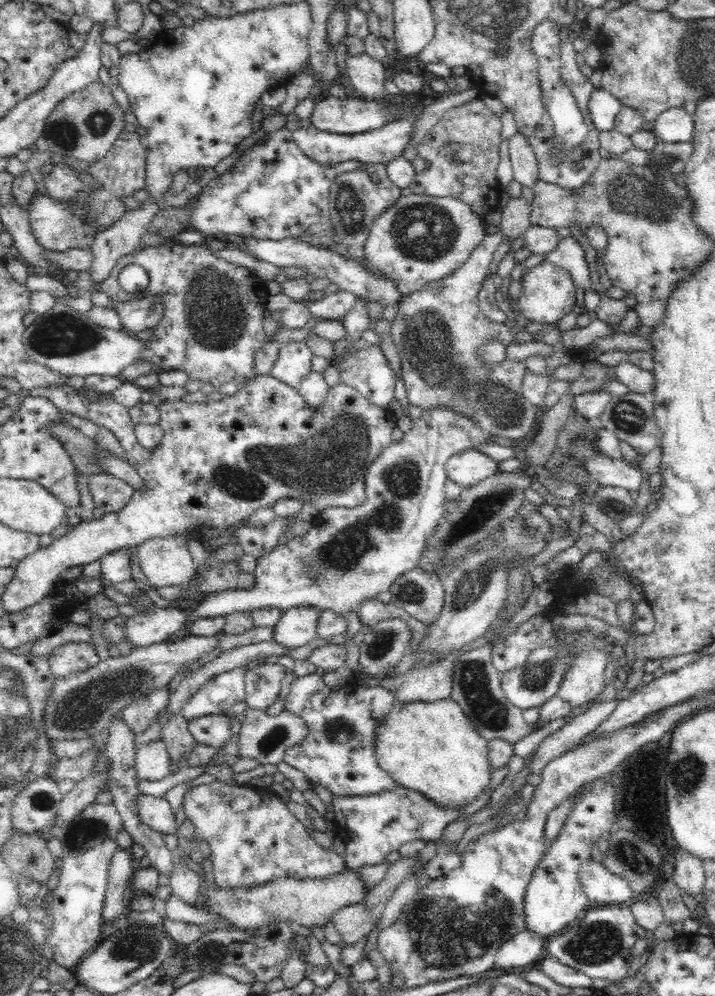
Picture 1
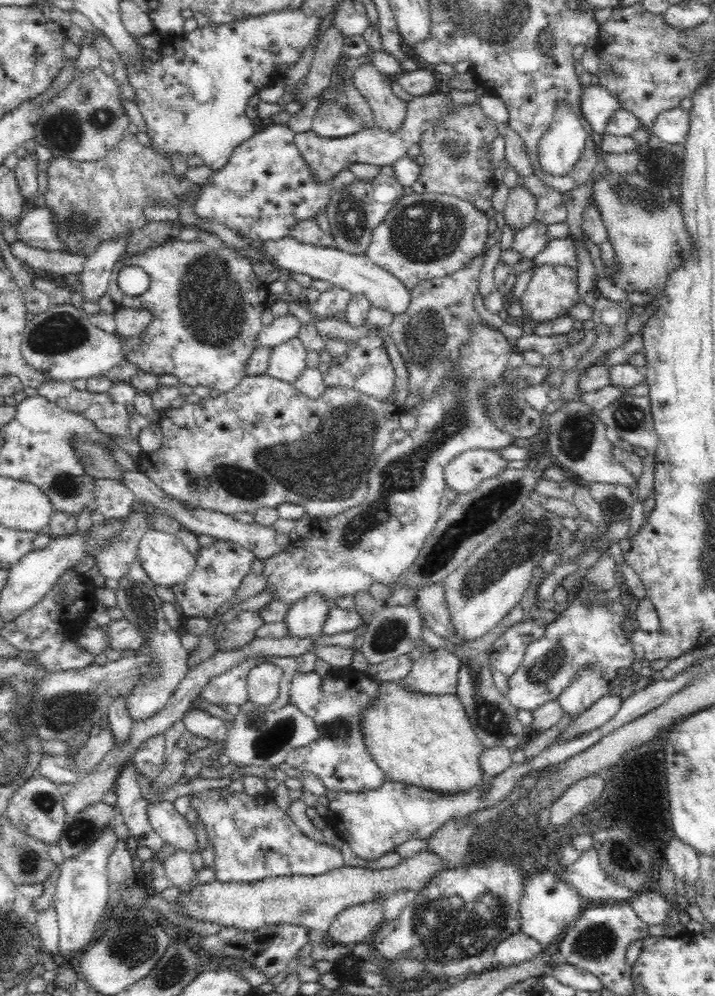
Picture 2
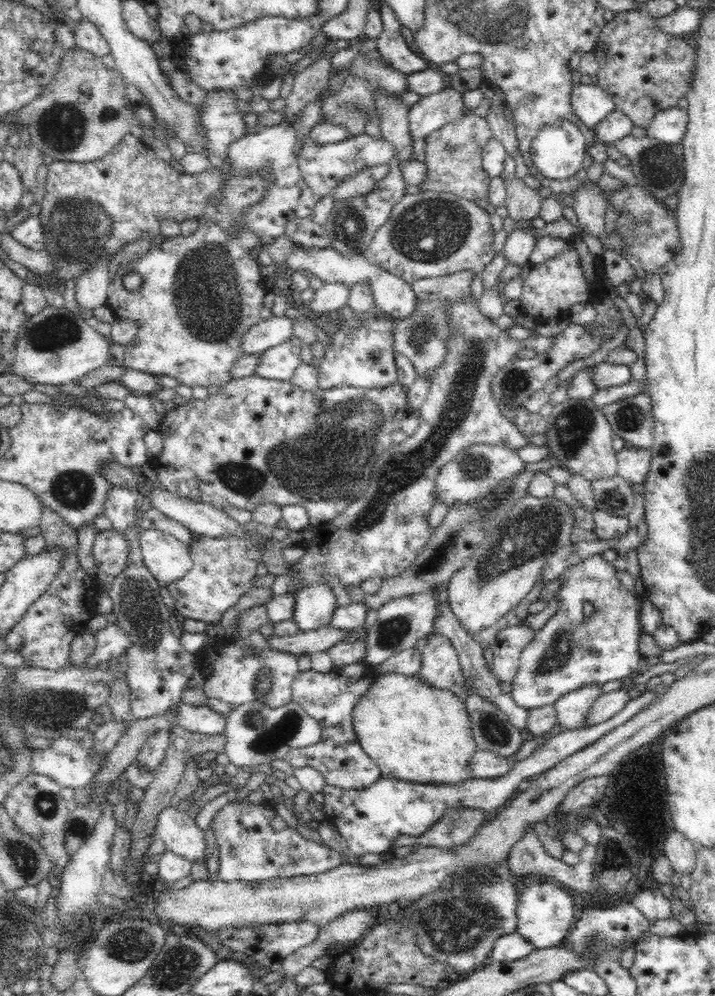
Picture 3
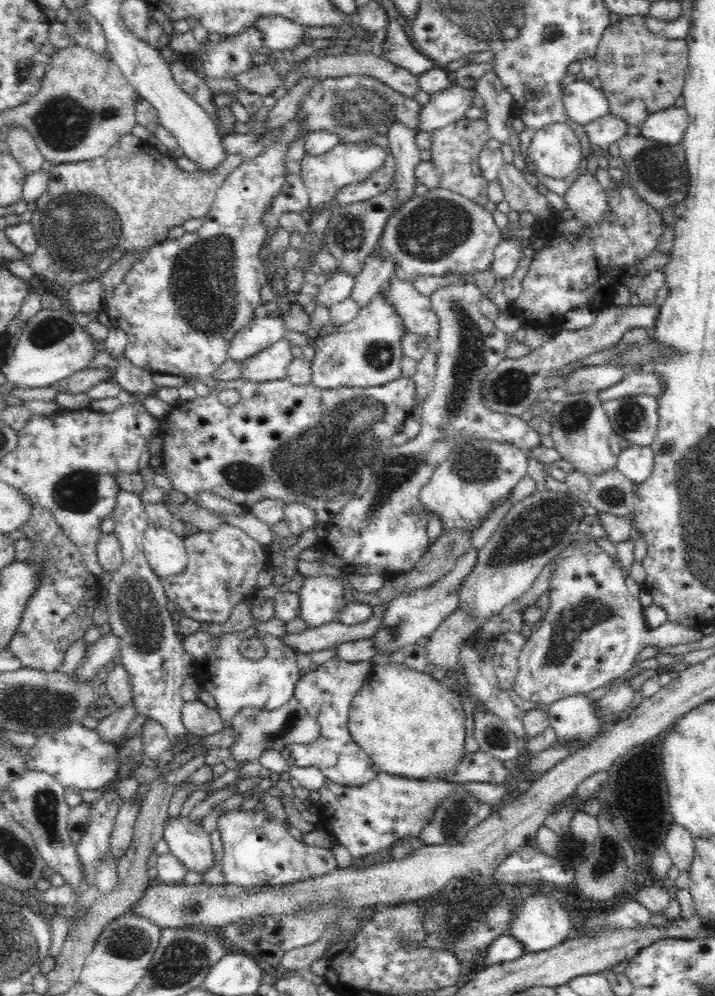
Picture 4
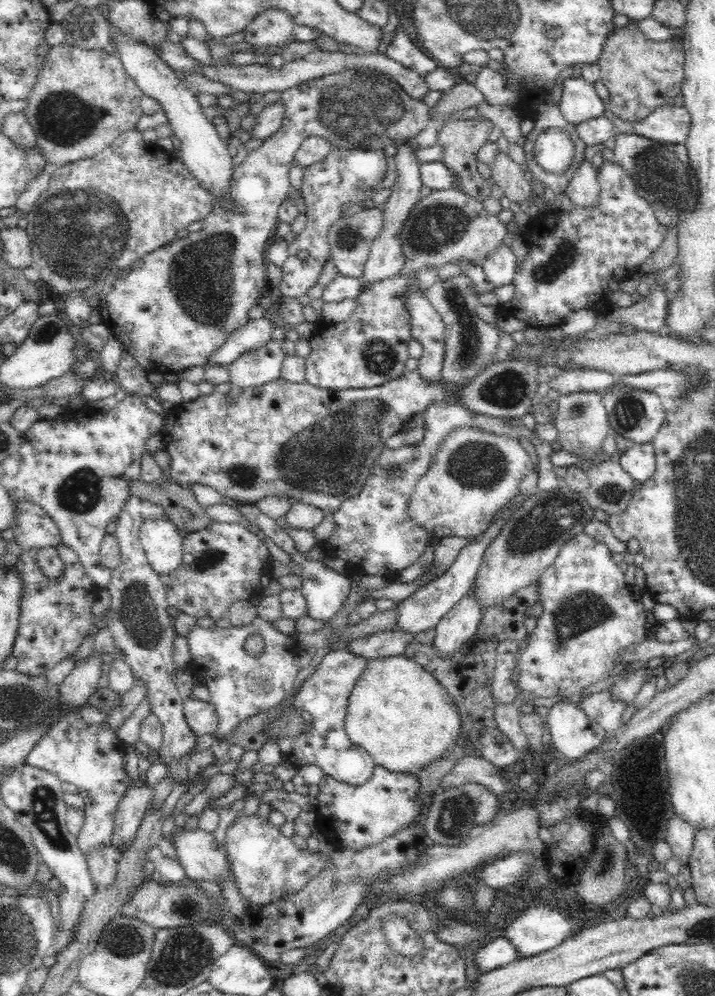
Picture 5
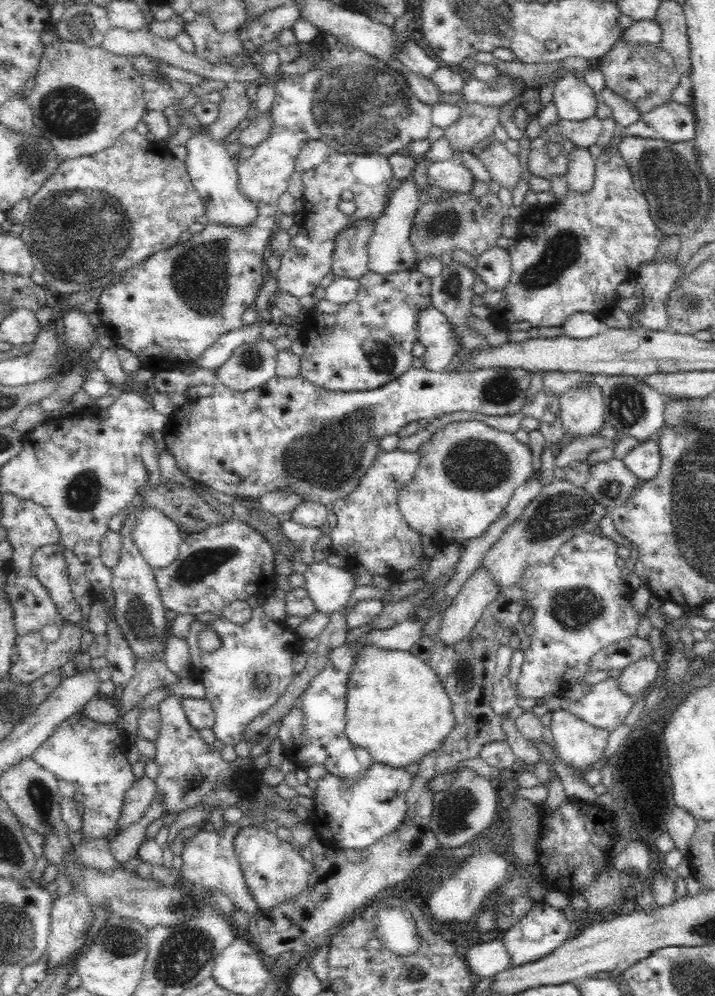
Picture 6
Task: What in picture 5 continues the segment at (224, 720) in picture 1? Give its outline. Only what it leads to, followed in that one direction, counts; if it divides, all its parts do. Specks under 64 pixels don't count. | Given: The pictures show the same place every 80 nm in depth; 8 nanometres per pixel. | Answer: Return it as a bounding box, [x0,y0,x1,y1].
[183,697,219,736]

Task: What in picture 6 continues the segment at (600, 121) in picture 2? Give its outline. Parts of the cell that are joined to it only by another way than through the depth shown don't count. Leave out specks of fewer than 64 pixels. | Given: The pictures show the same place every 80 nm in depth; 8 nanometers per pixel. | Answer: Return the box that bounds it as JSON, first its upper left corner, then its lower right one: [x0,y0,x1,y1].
[553,71,600,121]

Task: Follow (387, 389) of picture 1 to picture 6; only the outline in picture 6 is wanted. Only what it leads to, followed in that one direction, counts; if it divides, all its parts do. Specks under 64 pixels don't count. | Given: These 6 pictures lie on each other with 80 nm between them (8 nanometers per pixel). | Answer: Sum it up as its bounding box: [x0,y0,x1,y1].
[299,269,432,391]

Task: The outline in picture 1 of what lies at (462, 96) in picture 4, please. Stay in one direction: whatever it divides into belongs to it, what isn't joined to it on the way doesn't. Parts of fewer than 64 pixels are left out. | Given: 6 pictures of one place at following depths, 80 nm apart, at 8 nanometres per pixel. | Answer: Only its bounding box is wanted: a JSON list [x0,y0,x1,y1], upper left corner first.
[292,115,418,166]

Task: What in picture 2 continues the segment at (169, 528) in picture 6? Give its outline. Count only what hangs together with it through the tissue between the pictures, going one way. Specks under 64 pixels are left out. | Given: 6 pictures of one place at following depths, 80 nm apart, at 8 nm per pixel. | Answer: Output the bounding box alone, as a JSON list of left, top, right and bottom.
[137,529,196,588]

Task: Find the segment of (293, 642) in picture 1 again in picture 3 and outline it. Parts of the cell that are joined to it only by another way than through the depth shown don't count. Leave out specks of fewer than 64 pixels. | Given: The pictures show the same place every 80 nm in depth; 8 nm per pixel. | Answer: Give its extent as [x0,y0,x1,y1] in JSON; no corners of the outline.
[292,586,337,632]

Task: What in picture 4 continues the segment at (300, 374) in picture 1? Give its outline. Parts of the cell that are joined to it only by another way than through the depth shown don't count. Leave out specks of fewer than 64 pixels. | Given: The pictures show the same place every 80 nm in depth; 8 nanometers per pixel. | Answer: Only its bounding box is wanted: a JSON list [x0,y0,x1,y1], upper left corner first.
[242,339,294,382]

